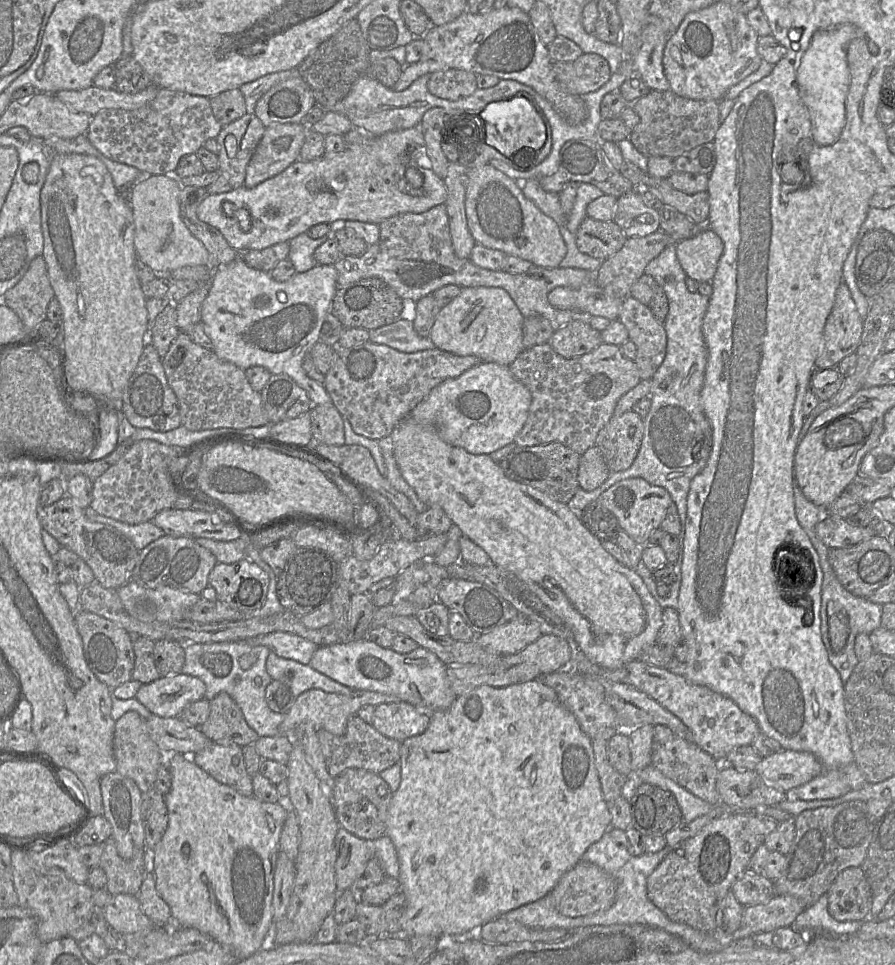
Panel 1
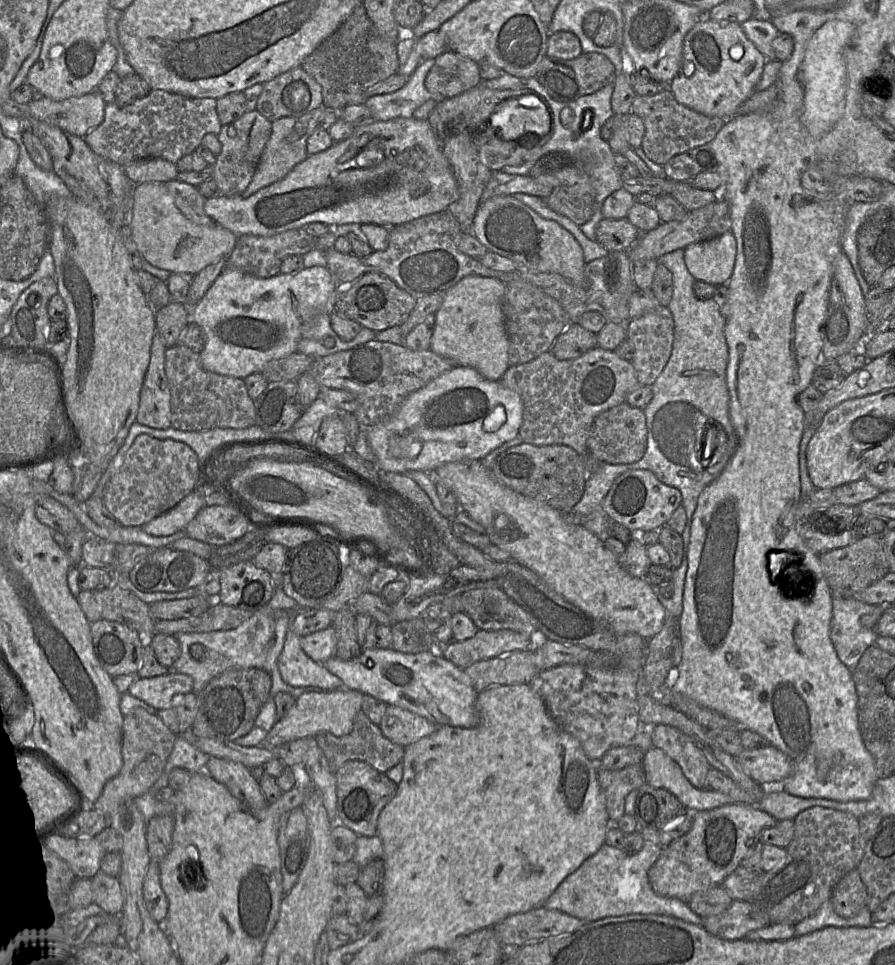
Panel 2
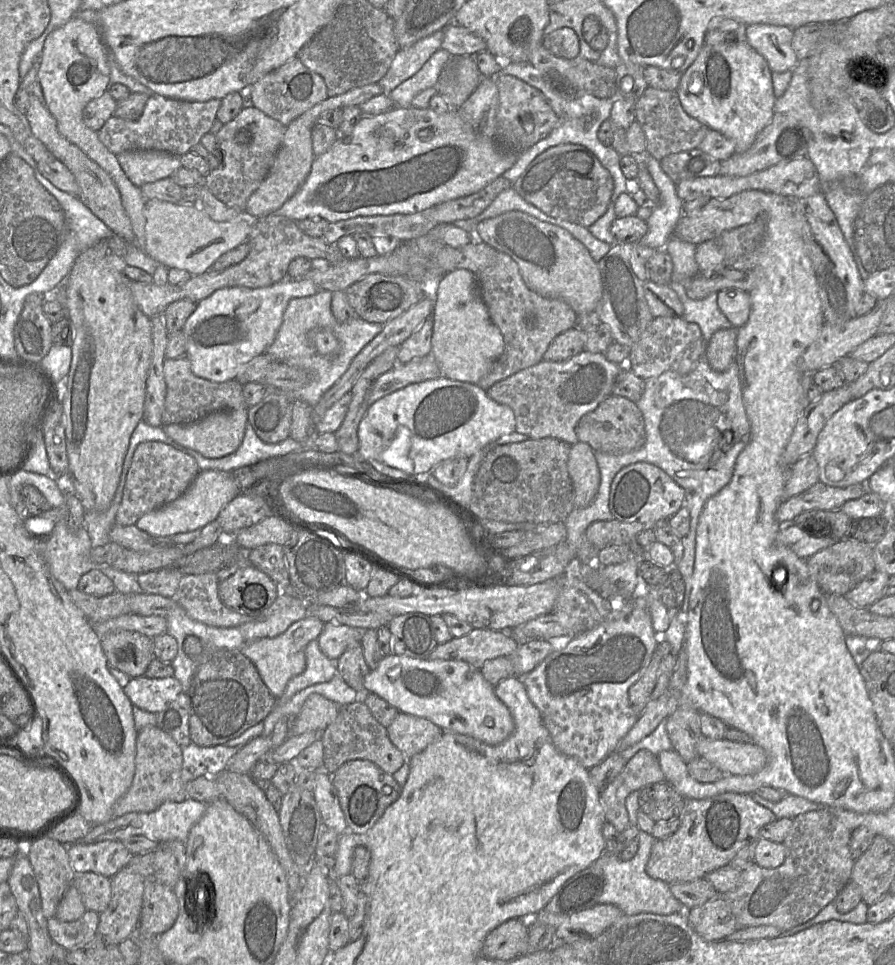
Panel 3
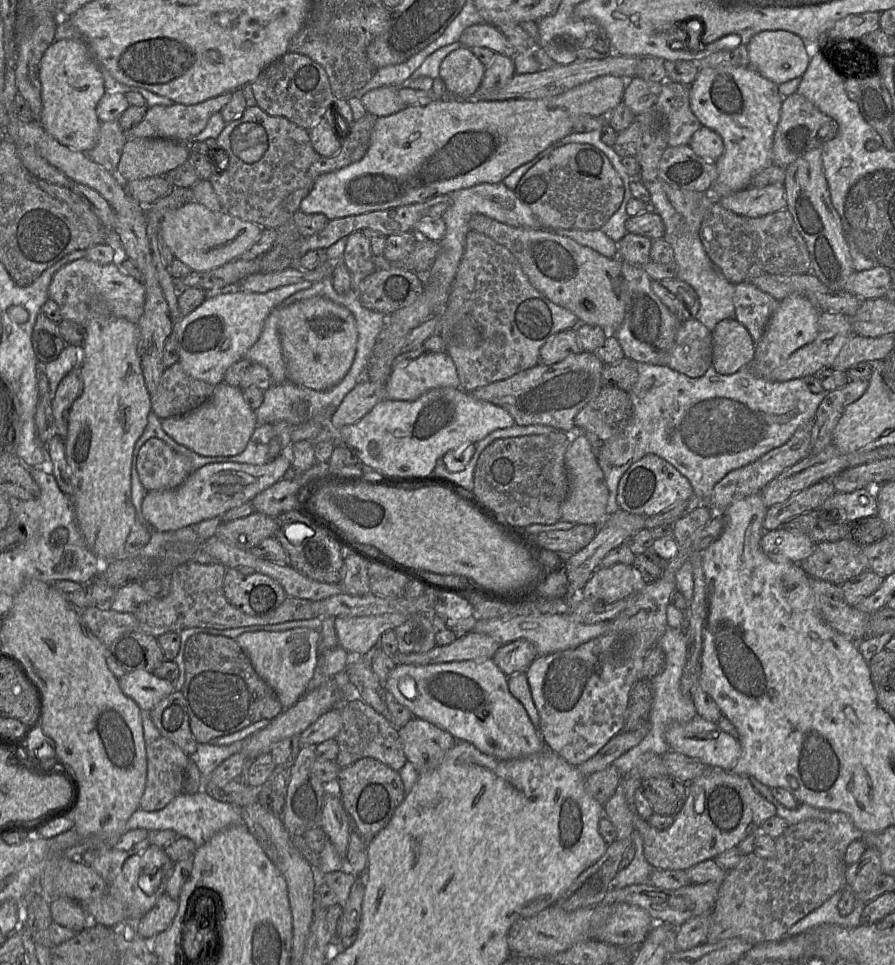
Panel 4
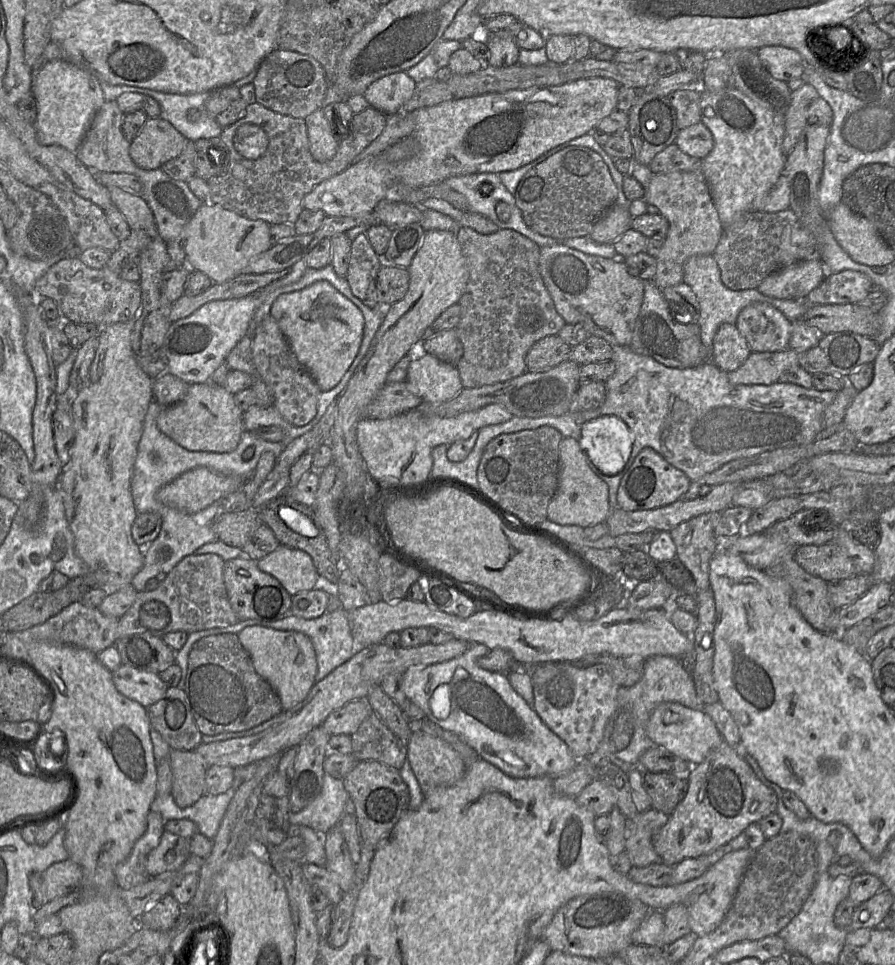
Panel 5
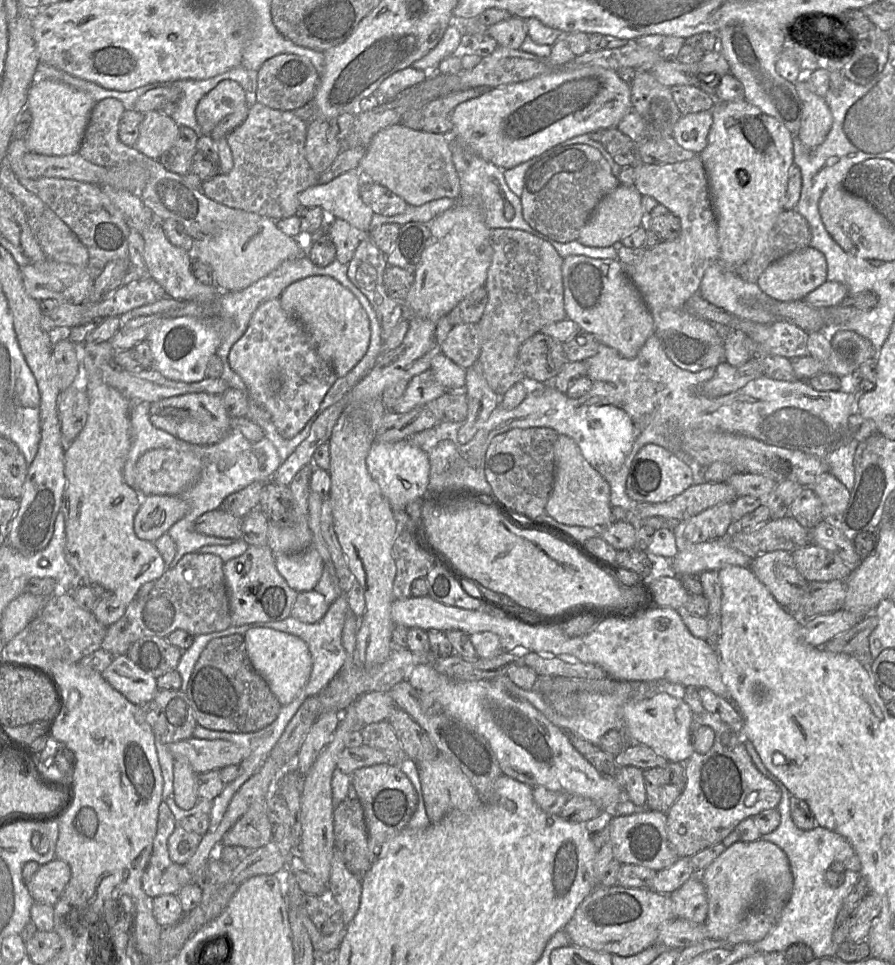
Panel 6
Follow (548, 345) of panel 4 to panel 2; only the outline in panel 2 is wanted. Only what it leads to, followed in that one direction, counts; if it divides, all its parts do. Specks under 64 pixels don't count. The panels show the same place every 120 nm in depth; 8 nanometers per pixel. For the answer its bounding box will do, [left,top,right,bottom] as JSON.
[549,322,597,360]

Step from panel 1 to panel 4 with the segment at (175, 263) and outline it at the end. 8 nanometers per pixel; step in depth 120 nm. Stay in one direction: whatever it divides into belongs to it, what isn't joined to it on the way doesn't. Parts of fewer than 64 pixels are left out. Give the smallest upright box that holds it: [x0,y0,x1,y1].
[159,201,273,272]

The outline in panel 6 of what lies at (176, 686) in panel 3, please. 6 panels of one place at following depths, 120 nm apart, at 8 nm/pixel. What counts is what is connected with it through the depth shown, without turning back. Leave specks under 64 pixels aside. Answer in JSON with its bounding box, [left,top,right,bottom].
[102,654,158,706]

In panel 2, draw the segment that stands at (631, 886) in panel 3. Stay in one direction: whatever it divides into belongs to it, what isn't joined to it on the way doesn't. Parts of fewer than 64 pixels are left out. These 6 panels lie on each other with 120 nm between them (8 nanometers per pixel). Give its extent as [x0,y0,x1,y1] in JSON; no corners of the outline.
[543,841,701,925]

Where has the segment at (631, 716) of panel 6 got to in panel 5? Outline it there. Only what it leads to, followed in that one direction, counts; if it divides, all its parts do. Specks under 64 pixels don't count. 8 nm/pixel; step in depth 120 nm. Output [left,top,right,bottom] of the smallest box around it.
[646,702,726,766]

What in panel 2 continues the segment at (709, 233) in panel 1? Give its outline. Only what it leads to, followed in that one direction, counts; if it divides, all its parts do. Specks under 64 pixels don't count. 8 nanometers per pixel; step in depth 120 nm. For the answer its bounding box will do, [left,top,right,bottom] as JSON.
[684,232,737,286]

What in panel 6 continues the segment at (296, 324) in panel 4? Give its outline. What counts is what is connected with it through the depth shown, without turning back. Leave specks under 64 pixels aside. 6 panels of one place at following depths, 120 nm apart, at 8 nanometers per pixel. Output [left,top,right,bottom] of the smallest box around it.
[279,276,370,378]

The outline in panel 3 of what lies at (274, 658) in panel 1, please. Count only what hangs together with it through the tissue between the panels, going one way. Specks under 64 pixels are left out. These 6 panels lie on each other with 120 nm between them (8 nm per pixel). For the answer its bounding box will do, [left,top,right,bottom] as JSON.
[276,640,336,706]

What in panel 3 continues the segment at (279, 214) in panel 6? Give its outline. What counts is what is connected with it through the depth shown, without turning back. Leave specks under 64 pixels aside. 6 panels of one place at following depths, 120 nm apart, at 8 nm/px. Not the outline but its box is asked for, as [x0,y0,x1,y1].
[203,107,285,211]

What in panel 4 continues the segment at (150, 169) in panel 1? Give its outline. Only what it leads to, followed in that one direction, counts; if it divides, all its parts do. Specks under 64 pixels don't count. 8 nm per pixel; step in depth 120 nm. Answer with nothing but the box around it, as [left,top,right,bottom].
[124,91,232,143]

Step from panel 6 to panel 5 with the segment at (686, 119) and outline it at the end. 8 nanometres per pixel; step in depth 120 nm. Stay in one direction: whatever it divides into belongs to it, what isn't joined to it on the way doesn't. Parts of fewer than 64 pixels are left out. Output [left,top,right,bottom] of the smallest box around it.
[675,121,714,160]

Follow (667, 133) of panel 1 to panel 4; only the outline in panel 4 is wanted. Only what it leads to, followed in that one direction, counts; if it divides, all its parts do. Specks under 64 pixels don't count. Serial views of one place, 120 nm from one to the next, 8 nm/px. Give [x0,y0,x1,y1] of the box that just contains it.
[653,81,702,147]

